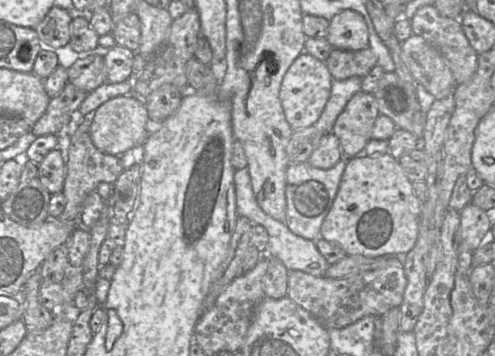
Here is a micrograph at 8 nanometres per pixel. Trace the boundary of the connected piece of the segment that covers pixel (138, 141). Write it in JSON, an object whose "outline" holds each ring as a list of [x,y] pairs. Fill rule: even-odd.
{"outline":[[[134,94],[114,97],[101,106],[90,116],[89,134],[94,146],[109,155],[121,155],[124,152],[143,145],[148,134],[152,132],[152,122],[144,99]]]}

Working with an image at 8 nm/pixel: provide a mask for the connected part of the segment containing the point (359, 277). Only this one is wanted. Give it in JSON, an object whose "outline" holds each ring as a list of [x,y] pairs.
{"outline":[[[388,257],[382,267],[343,278],[315,277],[300,270],[289,272],[287,297],[308,311],[327,329],[340,329],[366,316],[382,316],[388,310],[399,307],[403,300],[407,279],[403,257]]]}

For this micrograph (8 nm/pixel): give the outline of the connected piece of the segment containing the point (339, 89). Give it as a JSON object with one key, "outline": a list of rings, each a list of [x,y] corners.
{"outline":[[[352,76],[344,80],[336,80],[332,77],[330,97],[314,126],[324,134],[331,133],[348,101],[360,91],[362,91],[362,77]]]}

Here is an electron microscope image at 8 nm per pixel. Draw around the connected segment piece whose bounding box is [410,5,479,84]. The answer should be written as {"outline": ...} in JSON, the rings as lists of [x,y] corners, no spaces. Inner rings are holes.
{"outline":[[[425,5],[419,8],[410,20],[413,34],[425,38],[435,46],[447,60],[456,84],[469,81],[478,68],[478,53],[471,46],[459,19],[442,15],[435,5]]]}

